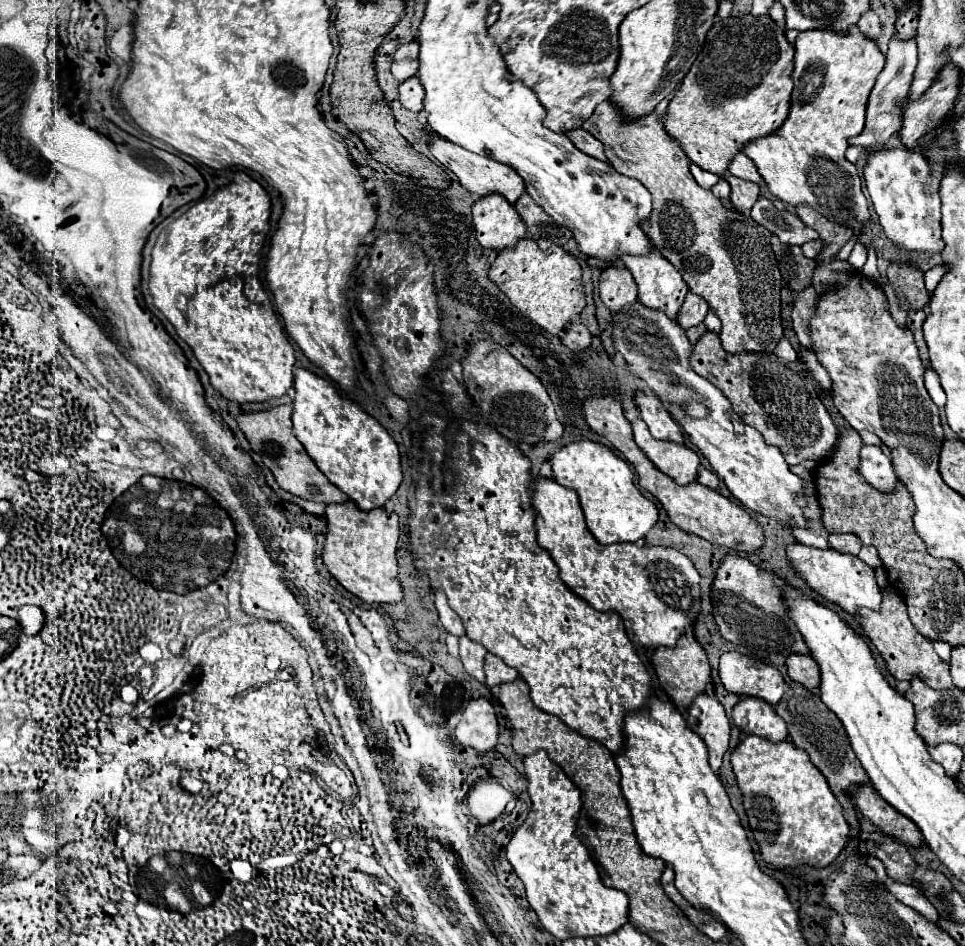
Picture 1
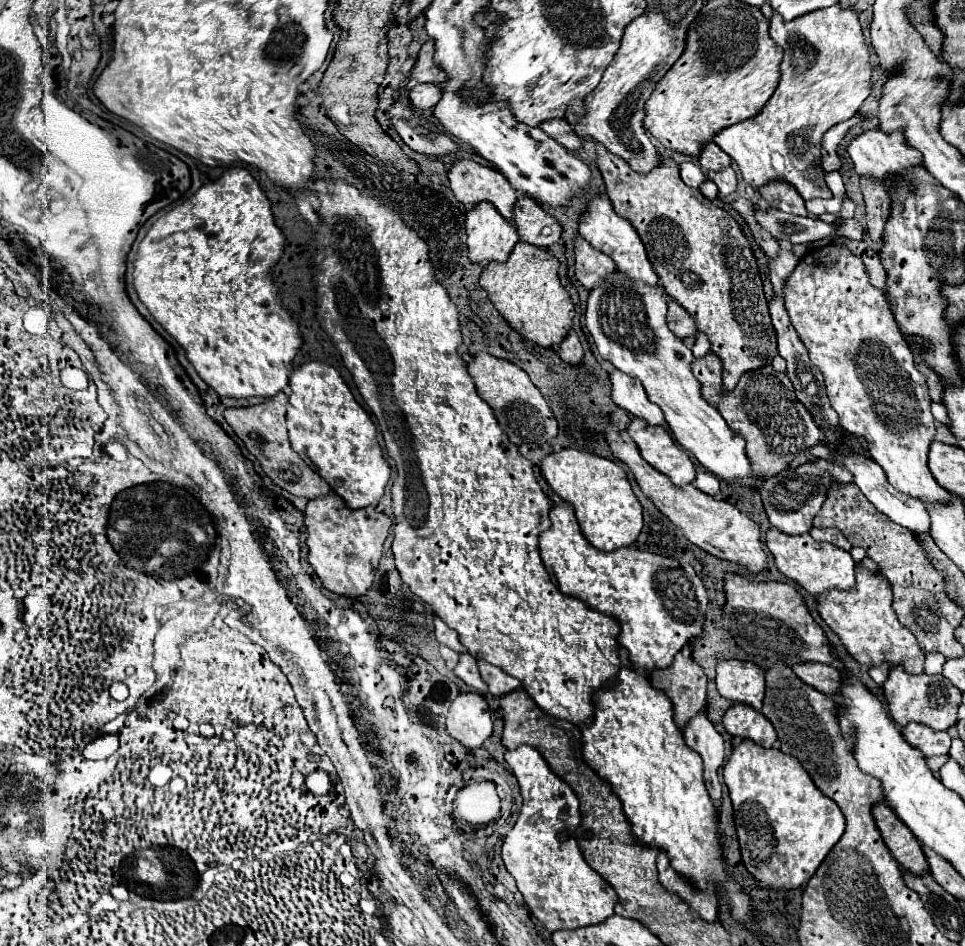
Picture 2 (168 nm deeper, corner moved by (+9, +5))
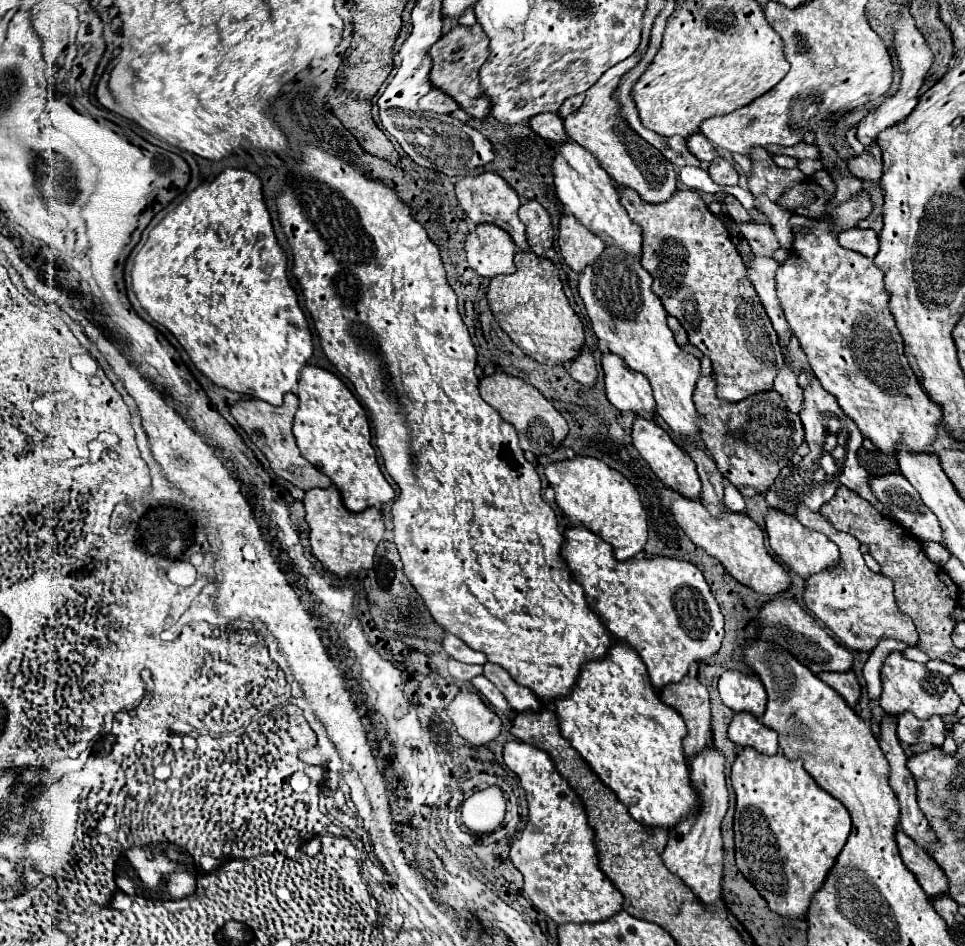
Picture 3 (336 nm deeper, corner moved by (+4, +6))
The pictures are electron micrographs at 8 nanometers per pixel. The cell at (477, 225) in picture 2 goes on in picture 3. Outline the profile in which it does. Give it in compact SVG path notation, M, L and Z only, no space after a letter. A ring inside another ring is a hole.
M478 224L466 238L466 256L470 268L478 276L492 278L498 274L512 274L516 246L512 246L512 236L494 224Z

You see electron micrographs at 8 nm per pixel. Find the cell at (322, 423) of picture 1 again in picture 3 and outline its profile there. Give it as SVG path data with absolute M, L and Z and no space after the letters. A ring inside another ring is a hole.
M304 366L300 372L298 384L300 384L300 388L298 388L300 406L294 416L294 436L296 436L296 444L302 452L302 456L338 486L344 506L352 512L362 512L370 506L380 508L382 504L392 500L396 496L394 488L388 484L388 480L380 472L380 466L376 460L376 450L372 448L370 422L368 422L366 410L356 400L356 396L346 388L346 384L336 374L320 368L320 366Z

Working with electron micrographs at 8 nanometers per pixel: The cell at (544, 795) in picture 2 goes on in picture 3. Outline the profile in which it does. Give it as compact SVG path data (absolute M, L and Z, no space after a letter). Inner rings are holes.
M514 740L504 746L504 762L520 778L520 784L526 790L526 800L528 800L528 824L522 836L510 848L510 860L524 876L524 892L528 894L528 898L534 902L538 910L542 910L556 924L602 922L618 914L622 910L624 898L620 890L616 890L616 886L598 868L596 848L594 848L594 830L588 826L584 806L576 796L576 792L568 786L568 782L556 772L550 756L532 744Z

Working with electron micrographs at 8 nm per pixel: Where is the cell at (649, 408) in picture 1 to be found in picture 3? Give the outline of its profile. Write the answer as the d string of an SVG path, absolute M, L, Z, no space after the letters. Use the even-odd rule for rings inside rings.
M610 352L604 354L602 368L606 396L612 402L612 406L616 406L622 412L632 410L638 416L654 420L656 404L648 378L640 372L630 370L620 356Z

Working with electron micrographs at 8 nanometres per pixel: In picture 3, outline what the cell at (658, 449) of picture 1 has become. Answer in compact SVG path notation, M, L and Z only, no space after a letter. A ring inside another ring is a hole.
M638 416L636 422L634 422L634 426L632 426L632 442L634 442L636 450L640 452L640 456L650 464L650 468L654 470L654 474L668 488L680 490L680 494L688 496L688 498L698 498L700 496L700 478L698 478L698 472L696 472L694 460L672 442L672 438L670 438L670 434L666 430L662 430L652 420L646 420L646 418Z

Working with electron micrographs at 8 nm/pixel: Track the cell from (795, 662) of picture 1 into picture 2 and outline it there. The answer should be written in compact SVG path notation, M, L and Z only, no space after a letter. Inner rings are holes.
M803 663L803 665L795 665L793 671L811 687L827 693L827 695L835 695L839 693L841 685L843 685L843 677L837 669L833 669L831 665L819 665L819 663Z

